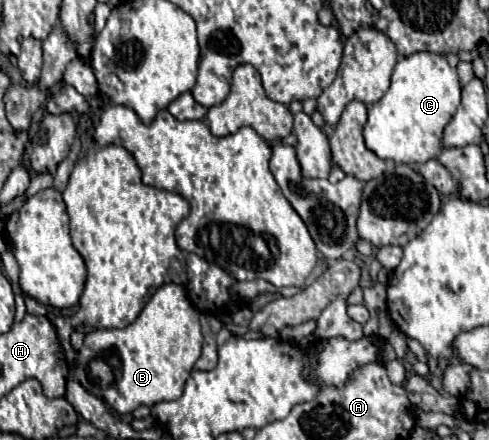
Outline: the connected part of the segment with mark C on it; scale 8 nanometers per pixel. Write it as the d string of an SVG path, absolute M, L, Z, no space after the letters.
M420 52L408 58L400 58L392 72L390 88L368 110L368 122L363 128L364 142L368 150L372 150L382 160L412 164L415 171L419 172L424 162L438 158L442 130L458 106L458 74L444 56Z

